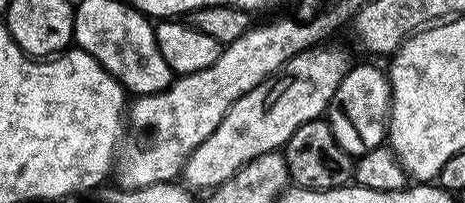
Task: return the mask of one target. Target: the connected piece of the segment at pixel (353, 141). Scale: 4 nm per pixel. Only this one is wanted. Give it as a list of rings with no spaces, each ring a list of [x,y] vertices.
[[[351,65],[350,71],[340,80],[340,88],[336,88],[336,96],[330,102],[328,121],[336,140],[349,154],[361,156],[377,146],[383,145],[388,138],[390,120],[390,80],[385,69],[377,70],[374,66]]]

